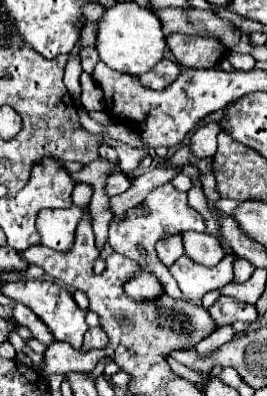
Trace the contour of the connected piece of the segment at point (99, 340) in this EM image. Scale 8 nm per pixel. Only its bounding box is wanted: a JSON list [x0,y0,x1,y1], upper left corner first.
[81,327,107,351]

